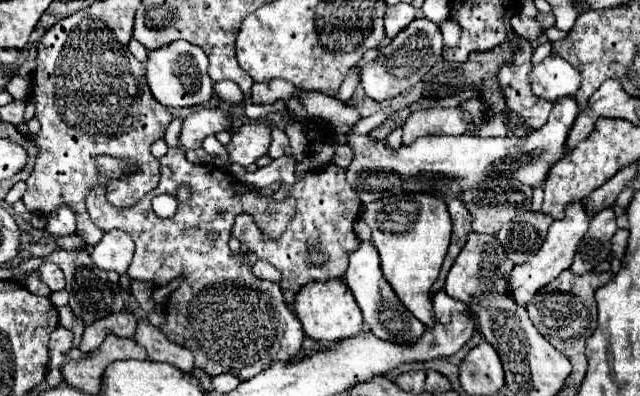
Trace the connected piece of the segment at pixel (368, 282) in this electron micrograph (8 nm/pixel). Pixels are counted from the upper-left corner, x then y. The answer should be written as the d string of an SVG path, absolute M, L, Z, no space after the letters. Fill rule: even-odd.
M361 243L359 249L349 257L345 283L353 291L355 301L361 307L363 319L369 325L369 329L373 331L373 335L377 335L385 341L391 341L391 343L401 343L401 345L411 345L421 339L421 335L425 333L425 325L419 319L415 319L403 307L403 303L395 297L393 289L389 287L389 283L385 281L381 269L379 269L379 253L373 247L373 243Z

